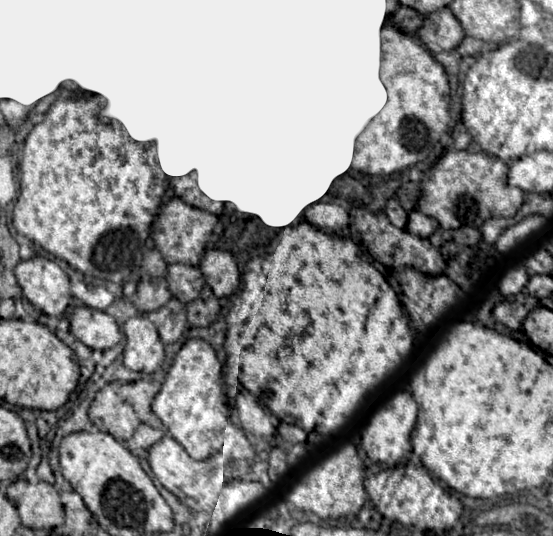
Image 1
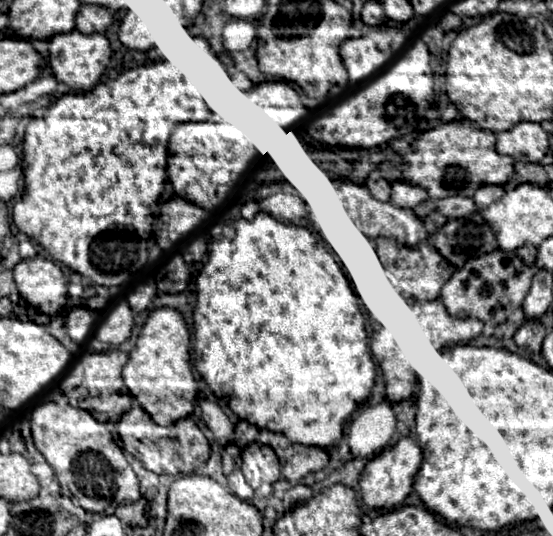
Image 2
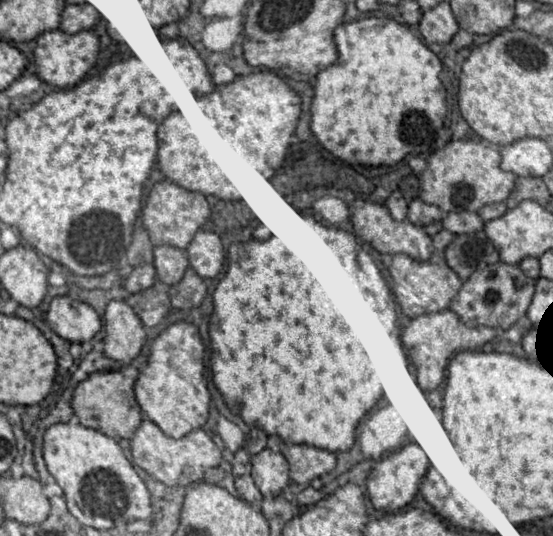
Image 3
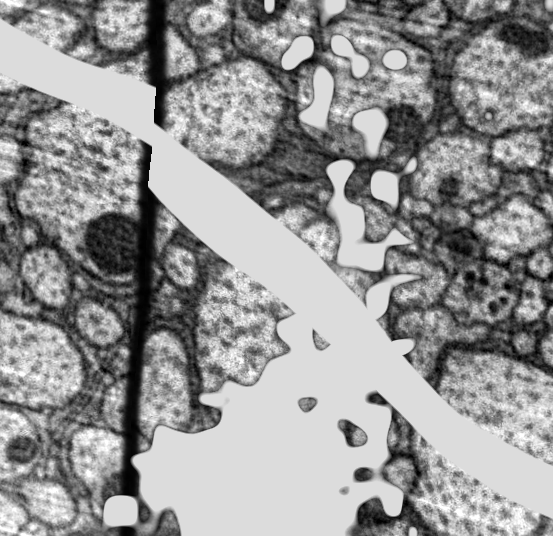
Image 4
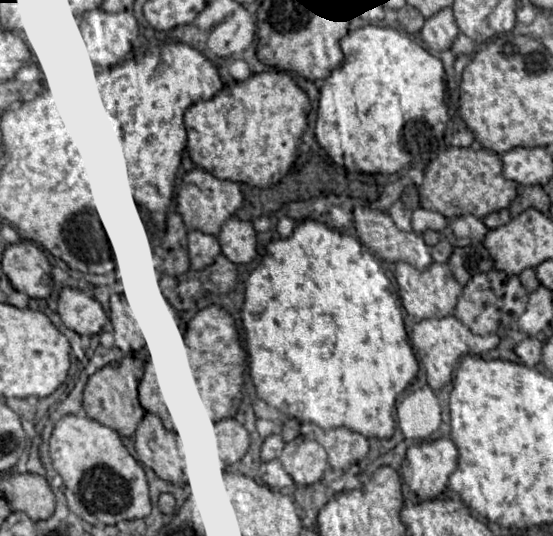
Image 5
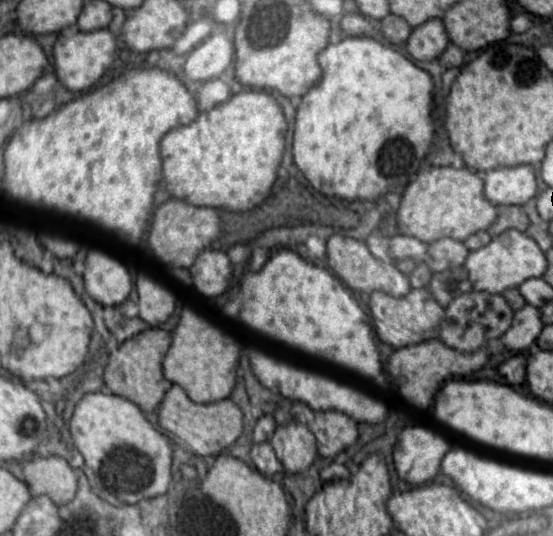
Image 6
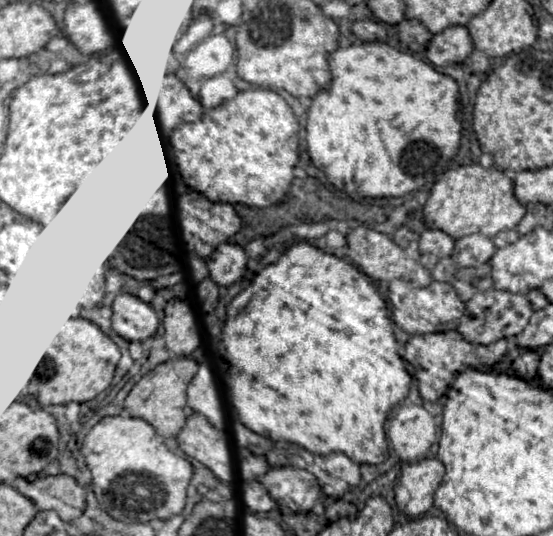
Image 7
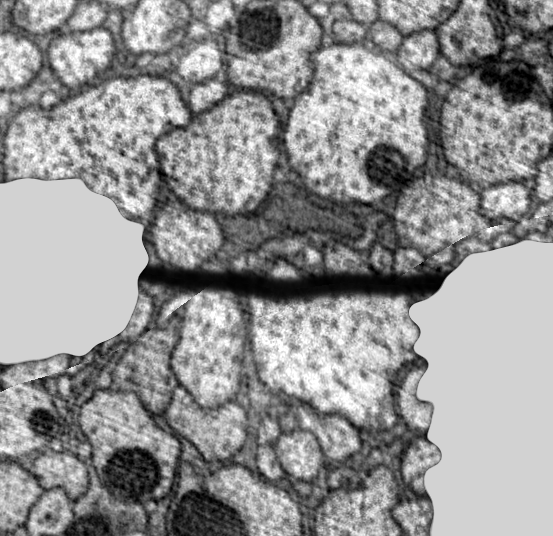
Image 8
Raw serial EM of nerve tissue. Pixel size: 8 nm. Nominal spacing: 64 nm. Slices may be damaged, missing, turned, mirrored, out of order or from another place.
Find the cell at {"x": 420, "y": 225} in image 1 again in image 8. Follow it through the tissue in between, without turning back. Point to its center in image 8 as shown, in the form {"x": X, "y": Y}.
{"x": 407, "y": 261}

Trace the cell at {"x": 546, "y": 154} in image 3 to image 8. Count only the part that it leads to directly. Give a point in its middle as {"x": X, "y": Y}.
{"x": 510, "y": 200}

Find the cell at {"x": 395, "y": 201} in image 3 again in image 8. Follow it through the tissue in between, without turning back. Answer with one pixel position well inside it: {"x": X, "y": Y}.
{"x": 382, "y": 261}

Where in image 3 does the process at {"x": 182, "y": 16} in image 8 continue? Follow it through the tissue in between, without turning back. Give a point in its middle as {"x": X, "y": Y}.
{"x": 165, "y": 0}

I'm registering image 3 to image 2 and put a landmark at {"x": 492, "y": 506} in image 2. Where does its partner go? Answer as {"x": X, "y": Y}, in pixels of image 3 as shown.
{"x": 505, "y": 501}

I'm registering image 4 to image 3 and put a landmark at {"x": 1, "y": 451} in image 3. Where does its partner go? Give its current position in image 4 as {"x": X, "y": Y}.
{"x": 22, "y": 452}

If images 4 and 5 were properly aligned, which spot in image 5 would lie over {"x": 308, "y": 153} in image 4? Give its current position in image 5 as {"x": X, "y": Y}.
{"x": 321, "y": 167}

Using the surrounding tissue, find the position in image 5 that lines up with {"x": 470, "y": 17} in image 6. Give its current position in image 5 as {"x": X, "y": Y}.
{"x": 480, "y": 8}

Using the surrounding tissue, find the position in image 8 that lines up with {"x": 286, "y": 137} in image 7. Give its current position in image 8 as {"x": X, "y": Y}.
{"x": 267, "y": 139}

